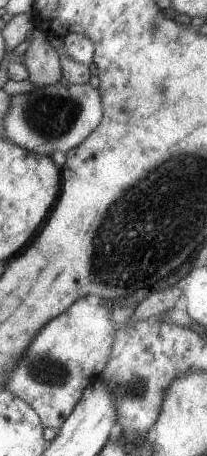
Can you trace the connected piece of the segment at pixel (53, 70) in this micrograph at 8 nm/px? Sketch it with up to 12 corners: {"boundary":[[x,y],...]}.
{"boundary":[[33,28],[24,67],[33,85],[63,79],[58,51]]}

